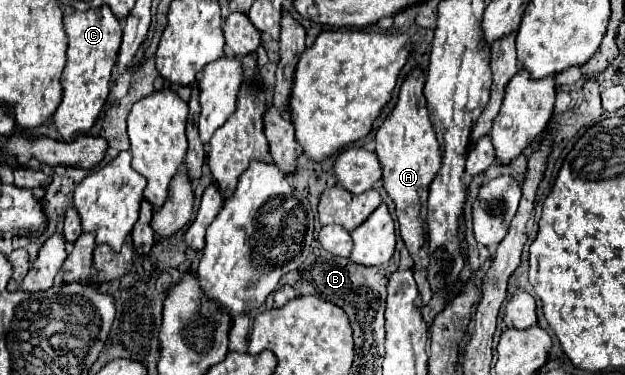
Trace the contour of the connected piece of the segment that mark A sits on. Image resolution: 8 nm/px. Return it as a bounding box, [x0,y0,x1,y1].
[375,67,441,305]

